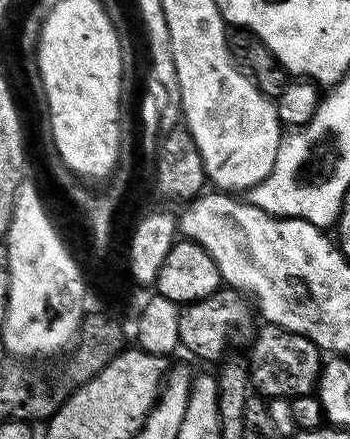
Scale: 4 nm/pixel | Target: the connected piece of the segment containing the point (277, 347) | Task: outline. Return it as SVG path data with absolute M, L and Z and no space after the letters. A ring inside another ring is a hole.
M264 323L262 327L256 331L251 352L247 355L252 389L265 398L288 400L312 393L322 370L323 354L319 347L311 339L277 325Z

